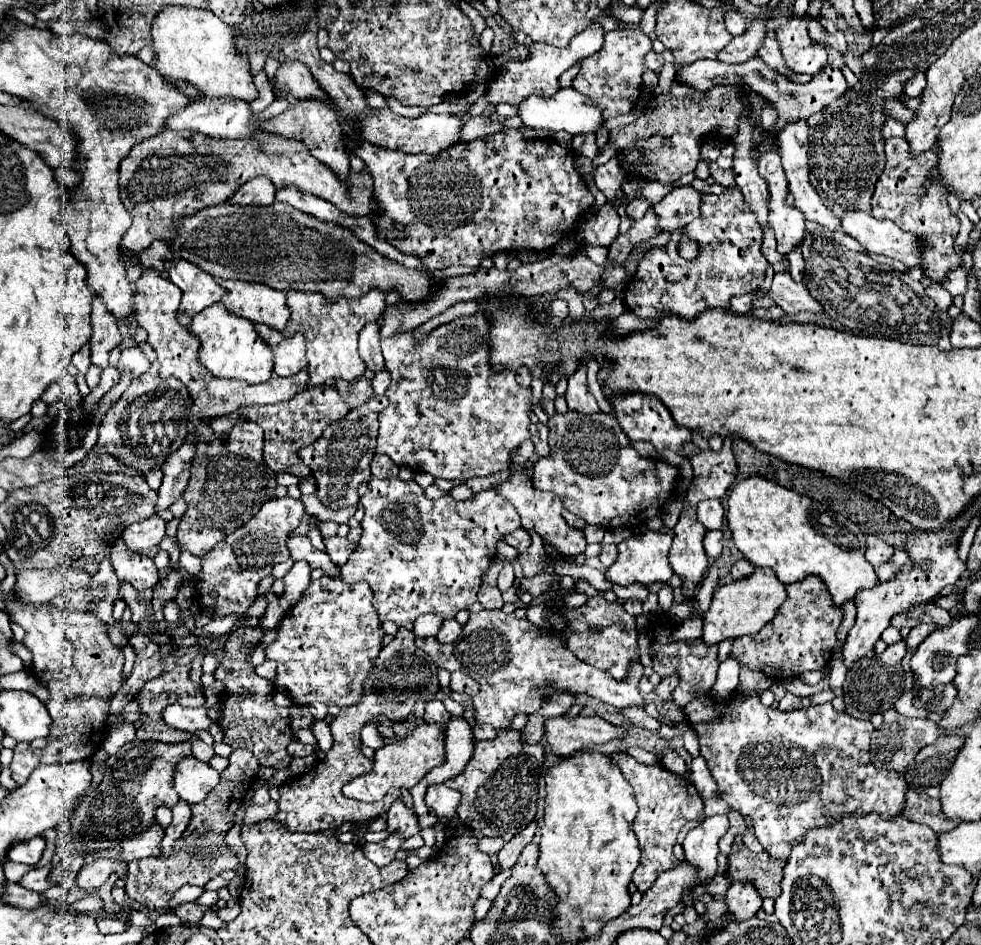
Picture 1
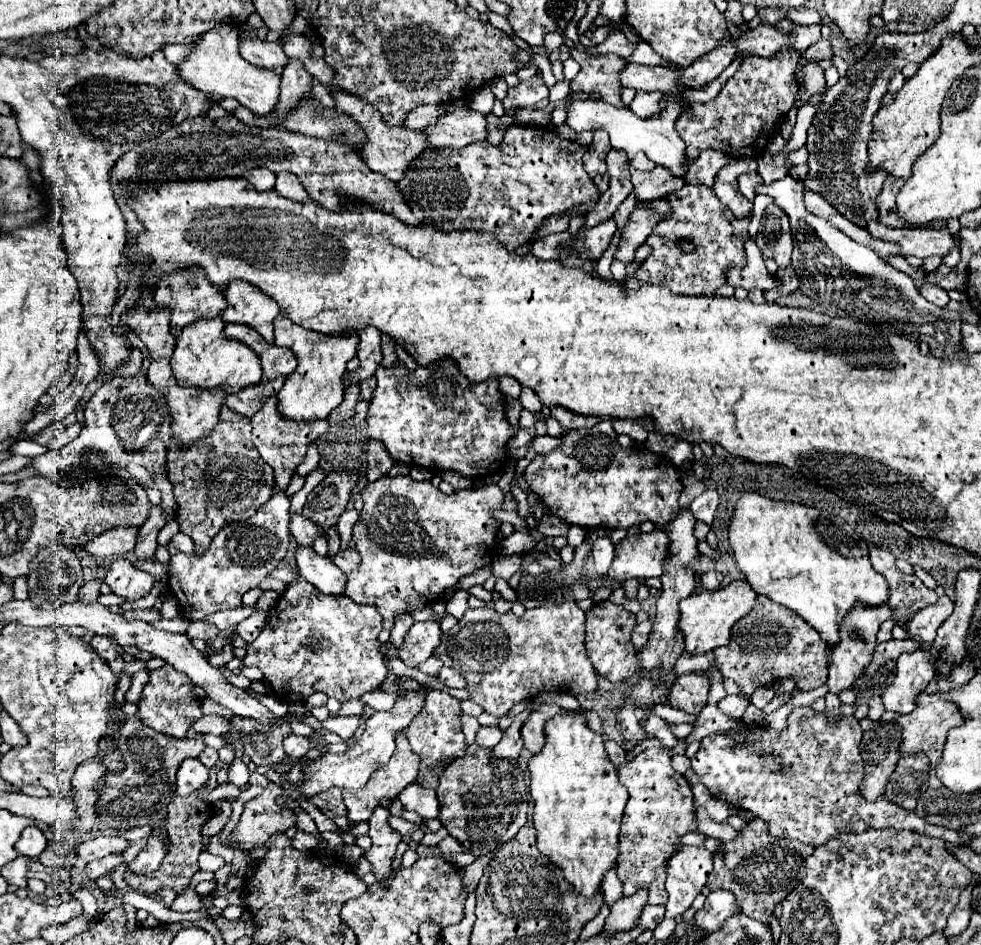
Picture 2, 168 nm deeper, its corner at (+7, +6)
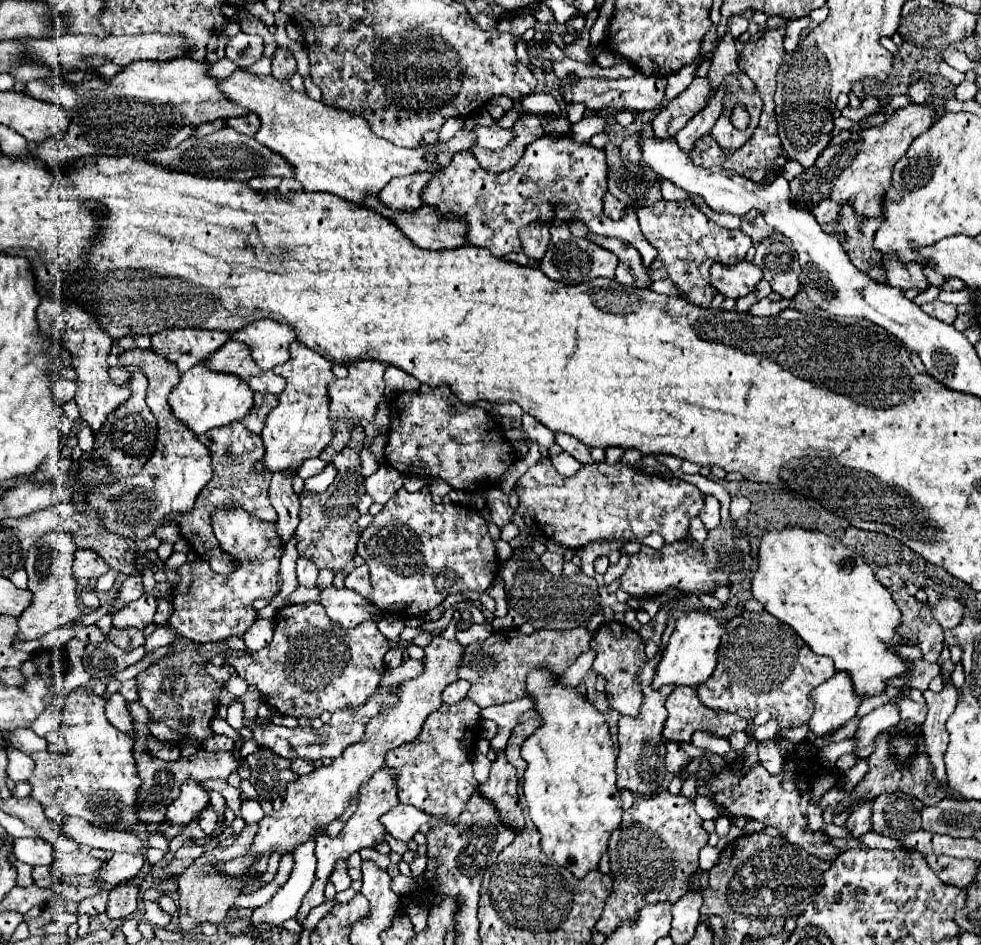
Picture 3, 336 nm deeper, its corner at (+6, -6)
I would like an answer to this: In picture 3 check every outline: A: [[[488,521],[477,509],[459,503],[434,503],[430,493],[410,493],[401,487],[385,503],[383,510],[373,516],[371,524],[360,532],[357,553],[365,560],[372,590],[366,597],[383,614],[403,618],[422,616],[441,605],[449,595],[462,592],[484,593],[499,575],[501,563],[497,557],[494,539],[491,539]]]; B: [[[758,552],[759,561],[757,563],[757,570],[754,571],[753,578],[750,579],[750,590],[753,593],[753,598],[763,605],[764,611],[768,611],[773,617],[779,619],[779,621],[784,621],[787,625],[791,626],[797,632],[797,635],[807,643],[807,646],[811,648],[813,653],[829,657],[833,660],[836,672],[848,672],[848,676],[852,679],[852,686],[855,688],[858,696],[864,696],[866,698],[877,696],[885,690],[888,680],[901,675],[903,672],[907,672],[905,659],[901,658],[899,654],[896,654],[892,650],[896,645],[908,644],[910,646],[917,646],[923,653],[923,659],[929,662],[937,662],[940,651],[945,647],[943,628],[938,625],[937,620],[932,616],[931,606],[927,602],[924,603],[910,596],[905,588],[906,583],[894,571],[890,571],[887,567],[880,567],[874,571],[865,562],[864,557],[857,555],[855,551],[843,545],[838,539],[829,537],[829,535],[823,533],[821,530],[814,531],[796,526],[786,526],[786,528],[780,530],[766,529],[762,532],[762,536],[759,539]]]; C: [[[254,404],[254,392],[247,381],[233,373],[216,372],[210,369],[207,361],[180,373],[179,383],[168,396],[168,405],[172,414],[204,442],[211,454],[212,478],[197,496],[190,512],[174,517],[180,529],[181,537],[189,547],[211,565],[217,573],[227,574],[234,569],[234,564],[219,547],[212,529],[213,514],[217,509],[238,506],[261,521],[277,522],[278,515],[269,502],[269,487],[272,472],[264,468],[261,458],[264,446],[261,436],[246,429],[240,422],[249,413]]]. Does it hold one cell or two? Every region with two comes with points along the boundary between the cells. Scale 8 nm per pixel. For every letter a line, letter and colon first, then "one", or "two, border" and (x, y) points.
A: one
B: two, border (875, 571), (873, 573), (874, 576), (888, 591), (901, 614), (895, 632), (908, 643)
C: two, border (239, 421), (235, 420), (232, 423), (211, 428), (197, 435)

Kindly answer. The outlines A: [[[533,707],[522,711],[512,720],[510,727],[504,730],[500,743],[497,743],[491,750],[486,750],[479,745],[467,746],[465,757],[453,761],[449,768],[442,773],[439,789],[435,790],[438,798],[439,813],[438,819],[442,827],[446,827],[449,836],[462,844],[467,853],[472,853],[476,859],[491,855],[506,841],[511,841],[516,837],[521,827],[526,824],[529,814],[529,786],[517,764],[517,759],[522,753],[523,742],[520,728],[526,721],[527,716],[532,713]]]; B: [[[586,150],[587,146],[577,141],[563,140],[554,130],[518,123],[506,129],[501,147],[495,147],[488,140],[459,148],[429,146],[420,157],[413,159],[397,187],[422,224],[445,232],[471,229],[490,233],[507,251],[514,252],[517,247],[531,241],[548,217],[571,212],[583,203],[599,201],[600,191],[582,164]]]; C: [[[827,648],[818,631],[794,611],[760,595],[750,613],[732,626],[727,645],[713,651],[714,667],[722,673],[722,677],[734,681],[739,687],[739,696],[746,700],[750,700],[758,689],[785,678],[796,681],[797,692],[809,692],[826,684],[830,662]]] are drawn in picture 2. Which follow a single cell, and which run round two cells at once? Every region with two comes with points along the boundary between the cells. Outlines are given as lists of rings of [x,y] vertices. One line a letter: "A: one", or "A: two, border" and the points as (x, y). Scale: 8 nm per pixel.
A: two, border (491, 750), (490, 756), (494, 760), (506, 759), (515, 765)
B: one
C: one

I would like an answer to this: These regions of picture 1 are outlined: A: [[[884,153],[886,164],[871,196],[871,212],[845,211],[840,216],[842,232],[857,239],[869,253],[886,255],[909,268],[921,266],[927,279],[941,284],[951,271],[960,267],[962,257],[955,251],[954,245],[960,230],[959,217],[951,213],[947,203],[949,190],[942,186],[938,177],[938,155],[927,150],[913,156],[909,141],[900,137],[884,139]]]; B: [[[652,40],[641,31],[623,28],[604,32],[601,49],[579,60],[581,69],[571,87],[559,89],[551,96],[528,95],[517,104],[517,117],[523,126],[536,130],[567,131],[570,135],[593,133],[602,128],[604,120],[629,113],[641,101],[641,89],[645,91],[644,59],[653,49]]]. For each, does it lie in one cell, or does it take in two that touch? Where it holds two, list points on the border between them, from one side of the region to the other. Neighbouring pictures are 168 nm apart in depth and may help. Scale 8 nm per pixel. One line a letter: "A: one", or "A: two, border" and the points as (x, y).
A: two, border (869, 213), (876, 218), (889, 218), (916, 236), (921, 244), (920, 265)
B: two, border (572, 85), (590, 100), (604, 119)

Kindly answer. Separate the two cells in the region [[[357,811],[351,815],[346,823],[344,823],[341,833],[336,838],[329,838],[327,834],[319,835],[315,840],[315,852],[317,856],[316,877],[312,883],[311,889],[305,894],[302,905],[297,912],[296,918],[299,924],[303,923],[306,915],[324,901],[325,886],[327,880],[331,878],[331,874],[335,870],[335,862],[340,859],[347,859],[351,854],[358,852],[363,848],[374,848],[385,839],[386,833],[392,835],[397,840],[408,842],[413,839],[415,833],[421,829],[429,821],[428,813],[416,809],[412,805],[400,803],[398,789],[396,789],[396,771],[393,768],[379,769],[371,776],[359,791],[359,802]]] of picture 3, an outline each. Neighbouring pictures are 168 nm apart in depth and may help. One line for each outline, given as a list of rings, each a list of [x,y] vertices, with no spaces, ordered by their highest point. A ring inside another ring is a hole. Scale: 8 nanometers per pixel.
[[[393,768],[379,769],[371,776],[359,791],[359,802],[357,802],[357,811],[351,815],[346,823],[344,823],[341,833],[336,838],[329,838],[327,834],[319,835],[315,840],[315,852],[317,856],[316,877],[312,883],[311,889],[305,894],[302,905],[297,912],[296,918],[299,924],[303,923],[306,915],[324,901],[325,886],[327,880],[331,878],[331,874],[335,870],[335,862],[340,859],[347,859],[351,854],[358,852],[363,848],[374,848],[385,839],[386,829],[381,823],[384,815],[391,811],[393,807],[399,804],[398,789],[396,789],[396,771]]]
[[[400,803],[387,812],[380,820],[386,833],[397,840],[408,842],[415,833],[429,821],[428,813],[416,809],[412,805]]]

